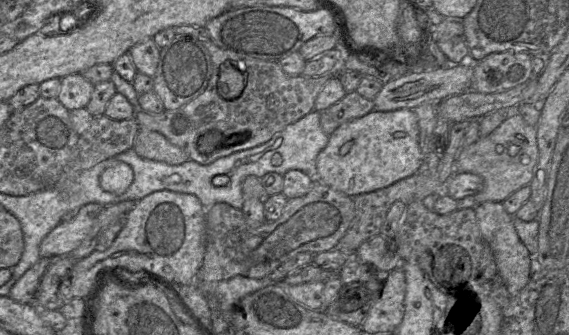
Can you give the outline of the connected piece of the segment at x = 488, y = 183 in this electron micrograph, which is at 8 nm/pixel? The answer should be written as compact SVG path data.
M515 113L506 118L500 126L470 146L461 148L454 162L454 170L473 173L483 179L483 188L474 195L477 204L487 201L503 202L525 185L530 185L539 158L537 128Z

